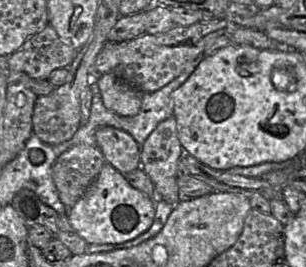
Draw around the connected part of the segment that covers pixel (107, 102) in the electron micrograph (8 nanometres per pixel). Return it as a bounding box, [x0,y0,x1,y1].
[98,72,144,116]

